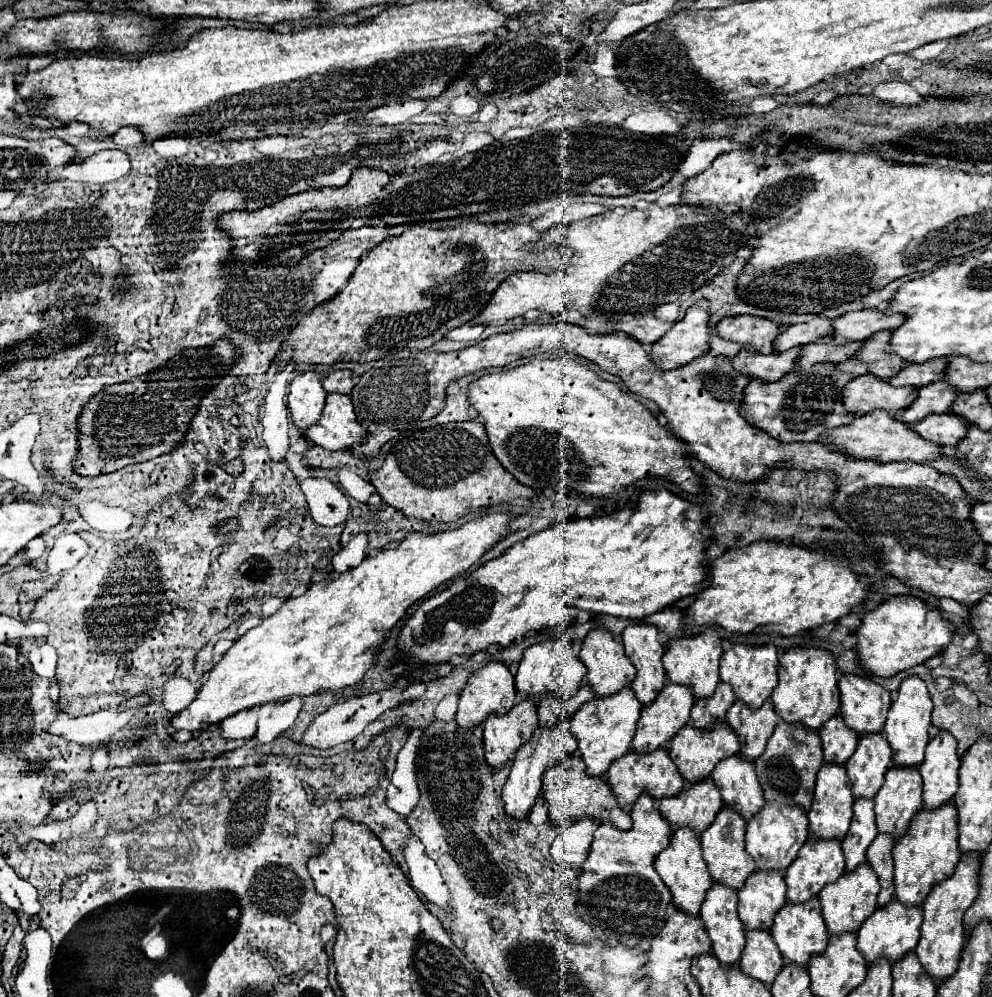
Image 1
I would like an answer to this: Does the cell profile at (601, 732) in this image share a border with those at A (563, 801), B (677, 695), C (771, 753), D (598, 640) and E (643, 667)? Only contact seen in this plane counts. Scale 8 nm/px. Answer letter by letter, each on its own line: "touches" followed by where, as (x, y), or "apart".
A: touches (585, 769)
B: touches (635, 728)
C: apart
D: touches (613, 694)
E: touches (635, 696)

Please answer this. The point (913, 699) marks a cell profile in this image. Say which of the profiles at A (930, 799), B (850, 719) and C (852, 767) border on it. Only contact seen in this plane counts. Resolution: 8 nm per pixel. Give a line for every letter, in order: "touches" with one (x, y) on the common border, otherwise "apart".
A: touches (924, 754)
B: touches (886, 717)
C: touches (889, 746)

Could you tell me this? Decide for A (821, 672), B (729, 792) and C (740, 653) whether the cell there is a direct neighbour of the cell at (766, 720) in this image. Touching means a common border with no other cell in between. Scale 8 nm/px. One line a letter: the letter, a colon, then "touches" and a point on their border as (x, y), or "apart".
A: touches (775, 709)
B: touches (743, 759)
C: touches (749, 707)

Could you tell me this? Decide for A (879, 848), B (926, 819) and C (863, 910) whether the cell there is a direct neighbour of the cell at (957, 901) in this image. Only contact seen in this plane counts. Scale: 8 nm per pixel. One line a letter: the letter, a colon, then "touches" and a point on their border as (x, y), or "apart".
A: apart
B: touches (942, 880)
C: apart

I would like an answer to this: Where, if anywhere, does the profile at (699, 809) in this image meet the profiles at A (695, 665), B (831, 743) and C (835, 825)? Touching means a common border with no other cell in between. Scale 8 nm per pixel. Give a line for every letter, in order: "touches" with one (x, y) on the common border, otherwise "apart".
A: apart
B: apart
C: apart

